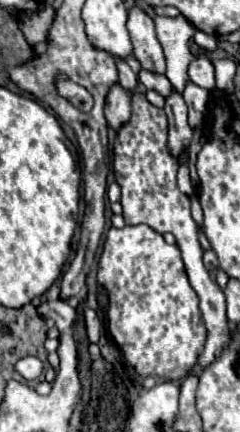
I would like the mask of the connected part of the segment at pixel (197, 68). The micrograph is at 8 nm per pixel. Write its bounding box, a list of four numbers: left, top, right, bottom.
[188,54,216,90]

